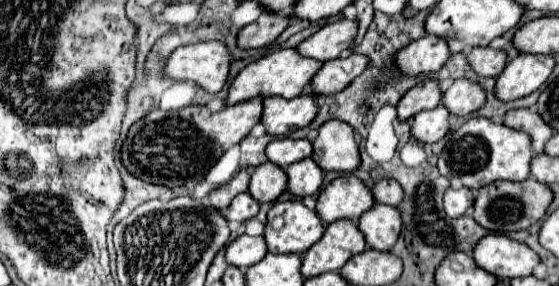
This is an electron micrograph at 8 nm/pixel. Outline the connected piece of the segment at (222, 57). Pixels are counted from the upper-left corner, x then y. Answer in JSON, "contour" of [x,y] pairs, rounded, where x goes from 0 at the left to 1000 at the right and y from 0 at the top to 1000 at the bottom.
{"contour":[[[356,147],[317,168],[295,224],[295,259],[313,280],[345,280],[370,322],[392,322],[413,238],[417,196],[410,168],[392,147]]]}

